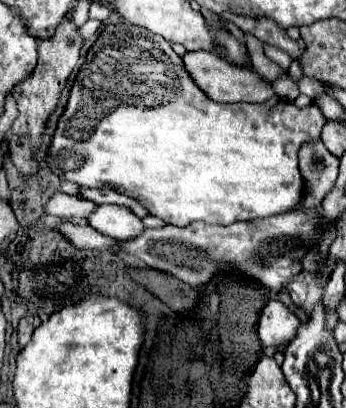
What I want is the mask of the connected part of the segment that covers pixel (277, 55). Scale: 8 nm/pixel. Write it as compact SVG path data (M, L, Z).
M265 45L265 53L267 53L269 59L273 59L275 63L279 63L283 69L289 69L289 65L291 65L291 61L293 61L285 51L275 49L275 47L269 47L269 45Z

